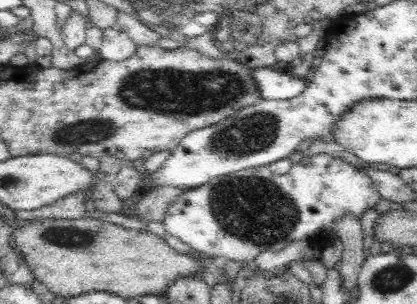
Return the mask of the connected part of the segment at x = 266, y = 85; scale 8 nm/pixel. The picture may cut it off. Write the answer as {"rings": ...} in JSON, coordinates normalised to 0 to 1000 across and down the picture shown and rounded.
{"rings":[[[612,224],[602,237],[621,322],[633,329],[695,329],[734,289],[734,257],[691,247],[676,230]]]}

